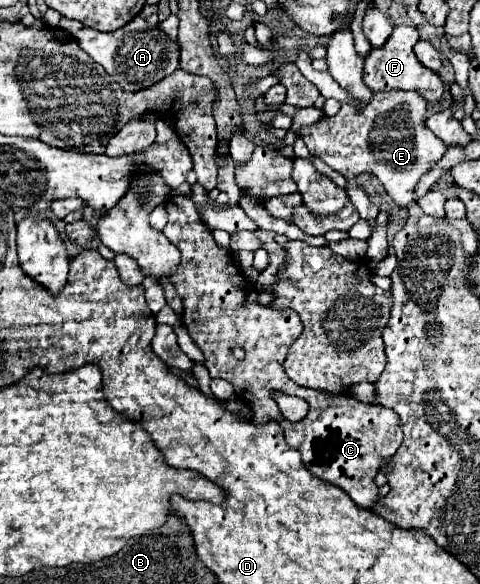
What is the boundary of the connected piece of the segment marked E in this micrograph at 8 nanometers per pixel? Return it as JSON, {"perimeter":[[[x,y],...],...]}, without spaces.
{"perimeter":[[[312,69],[310,81],[318,85],[322,95],[330,95],[340,99],[342,107],[334,117],[326,117],[316,125],[300,129],[298,135],[304,137],[308,151],[330,165],[334,171],[342,173],[348,184],[346,191],[351,203],[358,211],[361,219],[375,219],[380,212],[380,207],[373,204],[364,189],[357,185],[355,178],[360,173],[370,173],[380,179],[390,199],[402,209],[408,211],[408,205],[414,203],[414,189],[422,175],[432,169],[446,153],[446,145],[426,127],[428,103],[420,93],[414,91],[372,91],[372,101],[360,105],[348,91],[340,89],[338,83],[332,79],[330,73],[318,73]]]}

